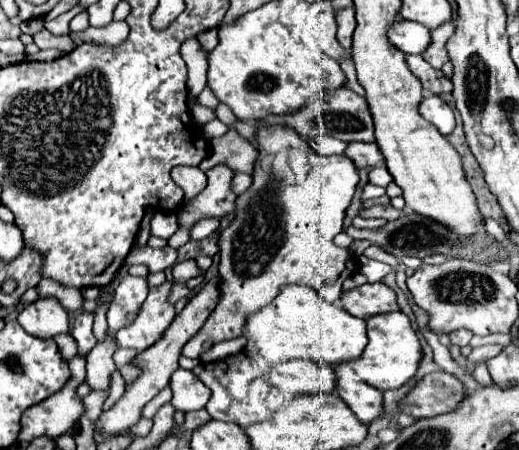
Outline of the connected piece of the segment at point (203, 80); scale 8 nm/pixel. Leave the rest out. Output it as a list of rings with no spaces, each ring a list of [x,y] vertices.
[[[189,39],[181,47],[181,55],[189,71],[189,79],[187,79],[189,93],[197,97],[207,85],[207,53],[201,49],[197,39]]]

